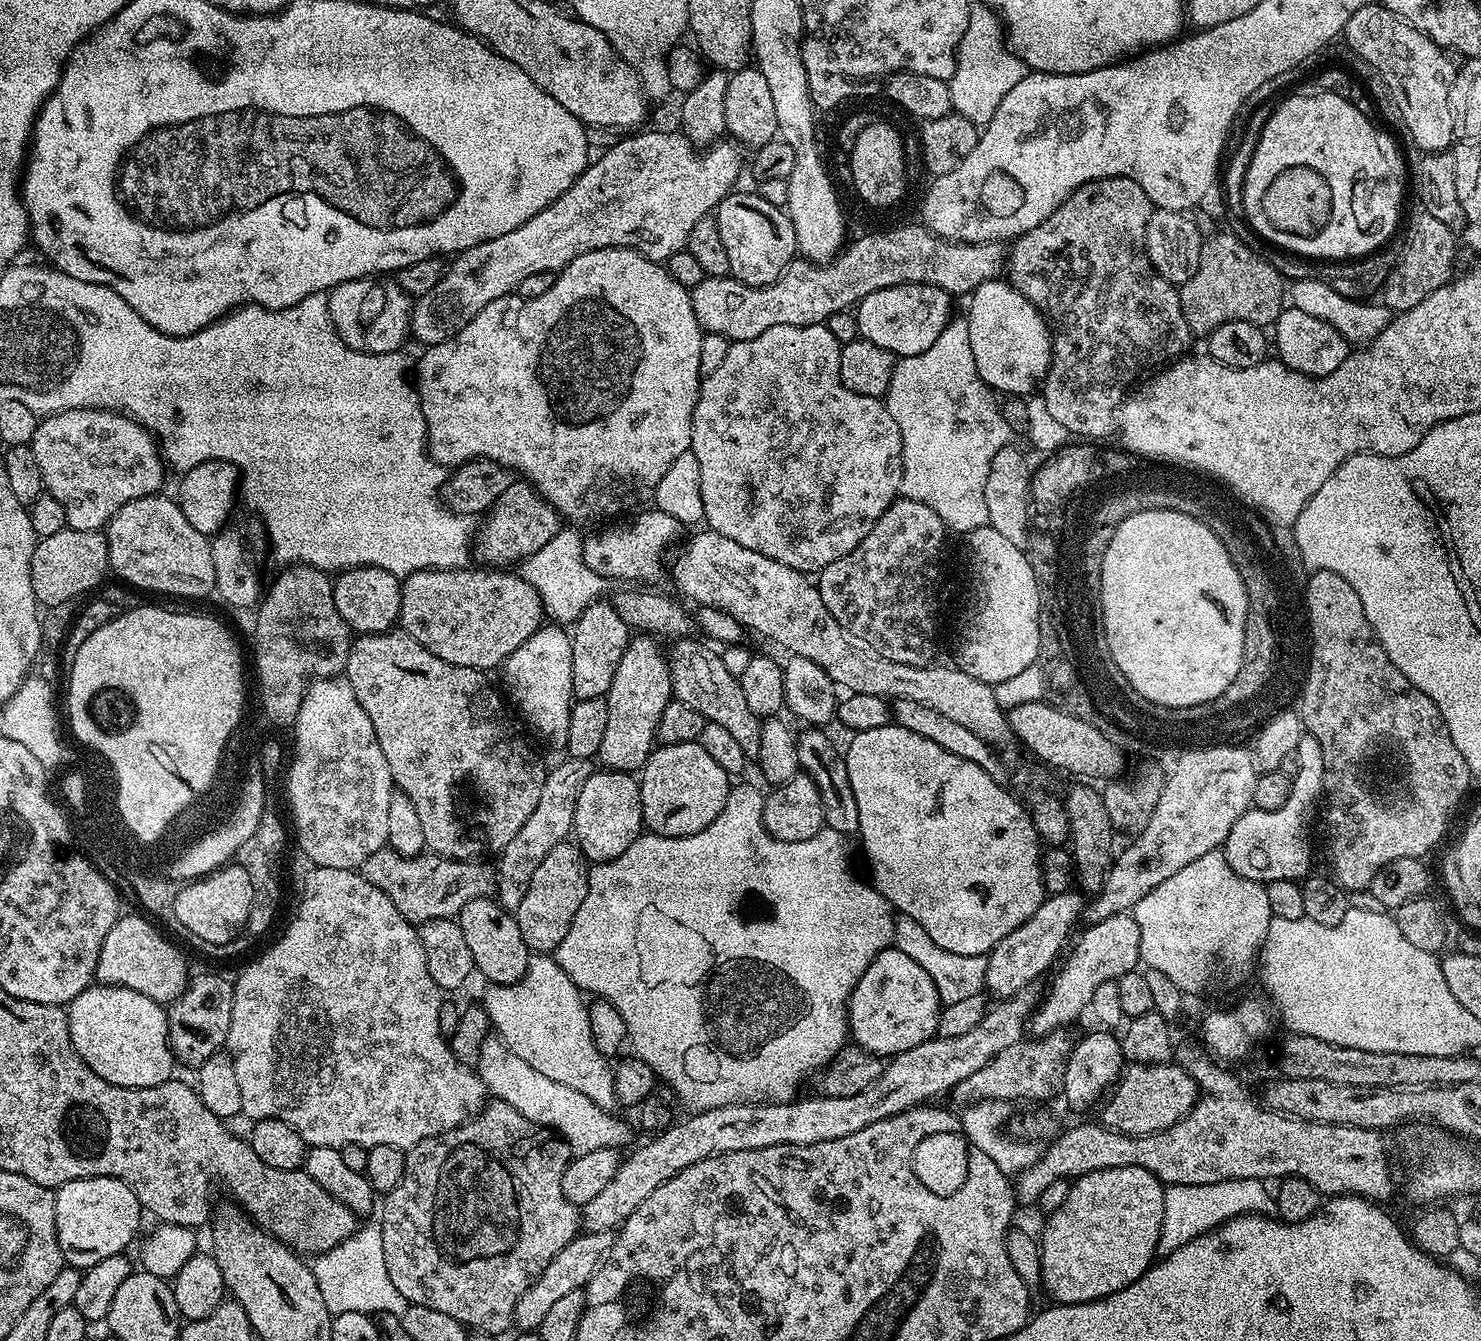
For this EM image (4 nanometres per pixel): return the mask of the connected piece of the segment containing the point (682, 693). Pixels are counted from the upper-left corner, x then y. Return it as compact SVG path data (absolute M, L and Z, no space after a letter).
M683 637L672 644L672 650L669 649L673 699L698 710L705 721L725 727L738 742L745 759L750 762L757 761L761 741L761 717L749 709L739 677L729 674L719 653L714 648L708 648L710 646L707 643L704 644L696 641L696 638Z

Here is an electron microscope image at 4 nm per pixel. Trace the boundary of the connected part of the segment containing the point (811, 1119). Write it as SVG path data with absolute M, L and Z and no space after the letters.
M1029 986L1017 996L1001 999L997 1003L1000 1005L989 1007L982 1022L978 1022L978 1026L967 1034L958 1034L958 1038L937 1035L889 1059L882 1075L874 1078L866 1090L850 1094L850 1098L815 1094L809 1100L797 1098L786 1104L727 1104L691 1113L687 1117L689 1120L677 1119L663 1132L648 1138L641 1148L634 1149L629 1156L625 1155L612 1181L595 1198L582 1205L583 1231L611 1232L619 1229L624 1220L630 1218L630 1214L634 1214L634 1210L638 1210L638 1206L642 1206L642 1202L658 1190L658 1186L662 1186L662 1182L674 1178L674 1174L686 1170L686 1166L694 1166L694 1162L699 1160L738 1150L846 1138L846 1134L854 1134L862 1130L862 1126L927 1105L943 1092L944 1095L951 1093L958 1082L982 1070L982 1066L986 1066L990 1058L1002 1054L1006 1046L1014 1046L1025 1039L1026 1025L1038 1004L1036 990Z

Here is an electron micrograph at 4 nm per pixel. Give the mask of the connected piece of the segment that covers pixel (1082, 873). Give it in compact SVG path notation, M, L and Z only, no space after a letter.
M1076 782L1063 799L1067 814L1070 851L1076 864L1076 880L1079 887L1088 894L1100 892L1105 878L1114 863L1112 844L1116 826L1110 822L1103 795L1089 783Z

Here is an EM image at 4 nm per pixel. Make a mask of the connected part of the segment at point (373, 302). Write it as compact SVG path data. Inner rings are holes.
M365 278L342 282L338 287L331 289L327 293L327 297L332 324L347 348L353 348L359 352L369 352L373 356L374 354L399 352L405 347L403 345L404 339L409 339L412 327L412 305L414 300L413 297L404 293L402 286L398 286L395 279Z

